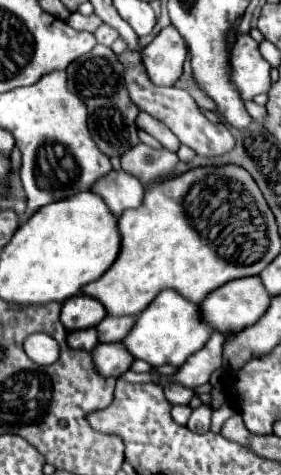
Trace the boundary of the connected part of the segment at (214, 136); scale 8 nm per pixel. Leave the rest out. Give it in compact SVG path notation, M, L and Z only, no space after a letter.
M124 51L120 55L120 61L124 65L124 71L126 71L126 81L128 81L128 93L132 95L132 101L146 113L162 119L172 133L176 133L176 137L180 139L182 145L190 147L196 151L196 155L202 155L202 157L220 157L228 151L232 151L232 147L236 145L232 133L228 131L228 127L224 123L212 123L208 121L202 111L198 109L196 101L182 89L176 89L176 87L156 87L150 83L146 71L142 69L140 61L138 61L138 55L132 55L130 51Z

